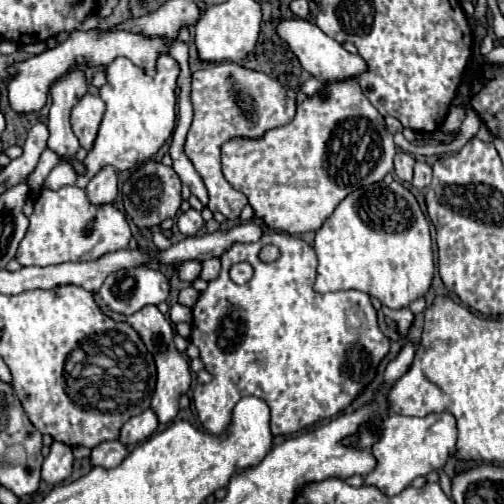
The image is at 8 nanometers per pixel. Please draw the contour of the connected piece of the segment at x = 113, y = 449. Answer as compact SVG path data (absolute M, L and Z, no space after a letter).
M119 440L115 442L105 442L99 444L97 448L91 450L91 466L99 468L115 468L121 464L121 460L127 456L127 446L123 446Z

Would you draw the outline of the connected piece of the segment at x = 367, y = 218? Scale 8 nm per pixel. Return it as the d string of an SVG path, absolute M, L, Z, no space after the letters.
M377 182L351 192L315 232L313 248L317 252L317 280L319 294L337 290L361 290L375 296L383 306L403 308L409 302L425 296L433 280L433 250L429 236L429 222L419 208L415 196L399 182Z

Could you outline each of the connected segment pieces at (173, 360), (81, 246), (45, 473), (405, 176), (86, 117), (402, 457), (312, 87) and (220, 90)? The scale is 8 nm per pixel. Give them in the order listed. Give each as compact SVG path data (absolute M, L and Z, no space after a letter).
M95 294L95 300L97 300L97 304L101 306L101 310L103 310L105 314L109 314L109 316L115 318L115 320L125 320L125 322L129 322L129 324L139 332L139 336L143 338L145 346L149 348L149 352L153 354L155 364L157 364L157 388L155 388L153 400L151 400L151 410L155 412L159 424L169 424L169 422L173 422L175 416L179 414L179 398L181 398L181 394L185 394L185 392L189 390L189 384L191 384L191 370L189 370L187 356L175 350L175 344L173 344L173 326L171 326L171 322L159 312L157 306L145 306L145 308L141 308L139 312L135 312L133 316L127 316L127 318L125 318L125 316L119 316L119 314L107 310L105 304L103 304L103 300L101 300L97 294Z
M63 186L61 190L43 190L35 200L35 210L29 216L29 230L19 244L17 262L21 266L51 266L63 262L97 260L107 252L129 246L131 230L123 212L113 204L91 204L85 190Z
M53 442L49 456L43 460L41 478L49 484L59 484L71 476L71 466L73 466L71 446L61 444L61 442Z
M397 152L397 156L395 156L395 174L399 176L399 180L411 182L411 178L413 178L413 166L415 166L415 160L413 160L411 154Z
M85 94L71 108L71 128L73 128L75 136L79 138L81 148L85 148L85 150L93 148L103 114L105 114L103 100L99 96L91 96L91 94Z
M439 412L429 414L423 418L411 418L411 416L387 416L381 420L381 434L379 440L373 444L373 456L377 458L377 468L365 476L367 486L377 486L387 496L395 496L401 490L405 490L417 476L425 476L431 470L439 470L447 464L449 456L455 452L457 444L457 422L451 412Z
M310 78L303 83L300 90L307 96L319 94L322 98L325 98L324 85L315 78Z
M225 62L193 72L191 104L193 104L193 122L187 132L183 152L207 186L209 192L207 208L211 212L221 212L229 220L237 220L243 206L247 206L247 200L225 180L221 172L221 146L233 138L259 140L265 136L265 132L289 124L295 118L297 92L285 88L279 80L263 72L247 70L239 64Z

